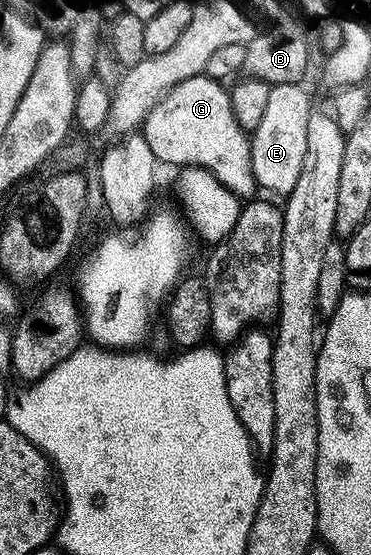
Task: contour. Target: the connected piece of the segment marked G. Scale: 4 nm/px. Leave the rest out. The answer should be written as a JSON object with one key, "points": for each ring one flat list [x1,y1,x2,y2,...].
{"points":[[204,75,183,79,183,83,171,87,167,95,163,95,163,99,155,103,155,107,151,107,143,122,143,134,147,145,151,147,155,161,162,166,165,164,205,169,237,199,249,199,258,192,257,181,252,174,250,138,235,123,229,102,229,89,222,82,214,81,212,77]]}

